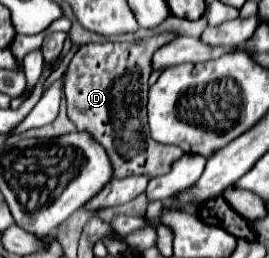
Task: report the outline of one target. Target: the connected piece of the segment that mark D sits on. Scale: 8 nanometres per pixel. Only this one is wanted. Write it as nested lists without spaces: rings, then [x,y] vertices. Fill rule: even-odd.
[[[161,32],[151,38],[131,40],[131,42],[85,44],[77,50],[77,54],[67,66],[67,72],[65,72],[67,116],[79,132],[89,132],[91,138],[97,140],[105,148],[105,152],[109,154],[109,160],[113,160],[115,178],[125,178],[131,174],[149,174],[149,176],[167,174],[169,166],[183,154],[183,150],[177,146],[165,146],[165,144],[155,142],[149,136],[149,126],[147,126],[147,90],[149,90],[147,82],[153,72],[151,58],[165,42],[171,42],[173,38],[175,38],[173,32]]]

